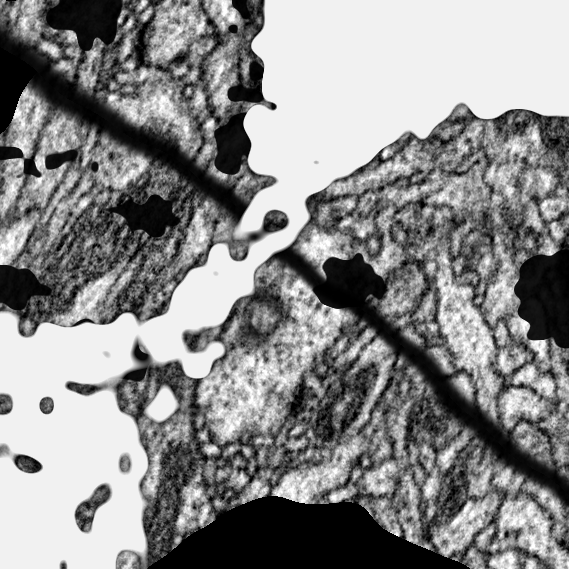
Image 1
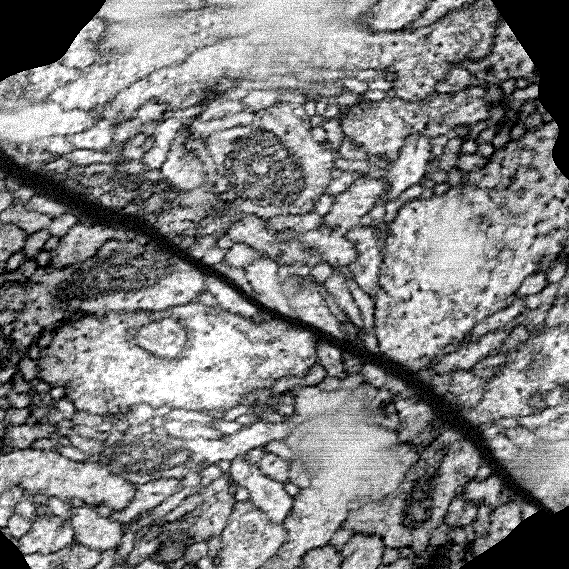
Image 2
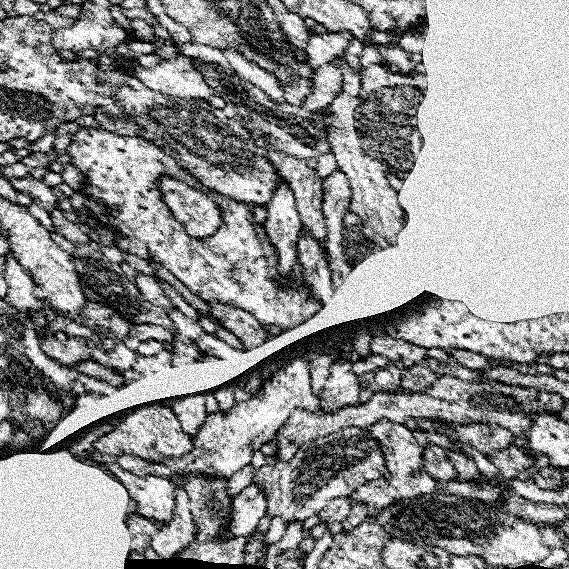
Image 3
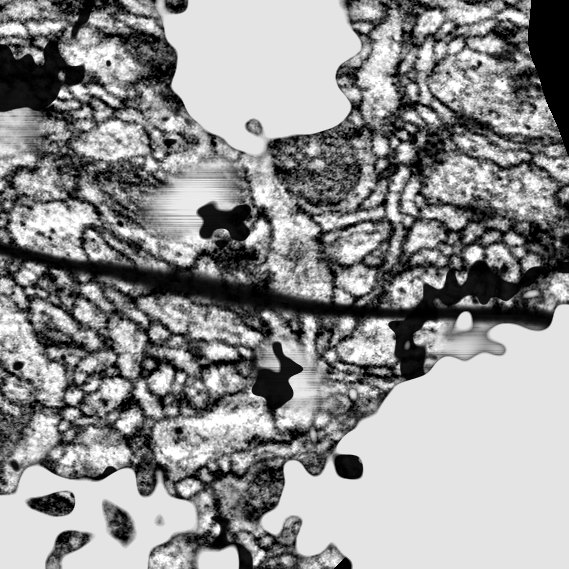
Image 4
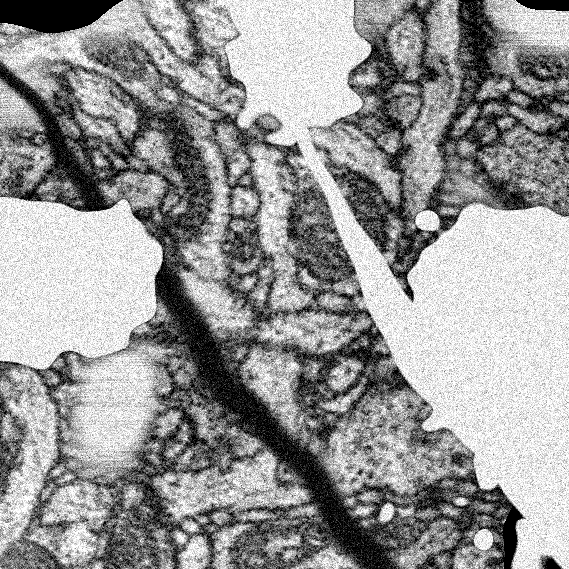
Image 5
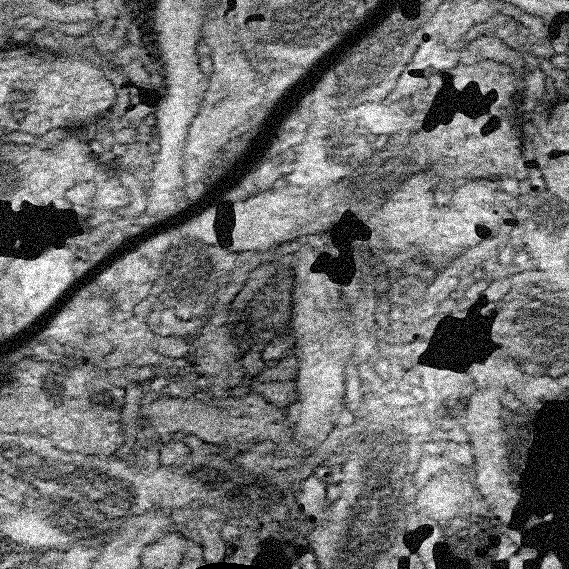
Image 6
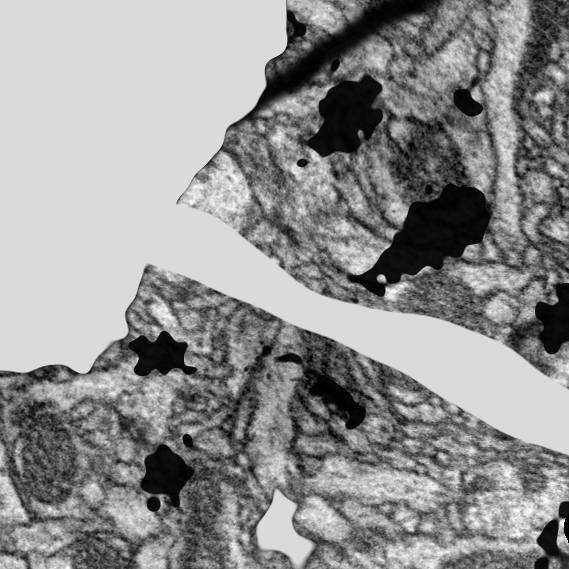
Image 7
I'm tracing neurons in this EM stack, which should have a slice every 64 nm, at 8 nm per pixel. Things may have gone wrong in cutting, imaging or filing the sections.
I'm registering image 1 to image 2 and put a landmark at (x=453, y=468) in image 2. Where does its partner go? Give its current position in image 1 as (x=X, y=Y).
(x=514, y=186)

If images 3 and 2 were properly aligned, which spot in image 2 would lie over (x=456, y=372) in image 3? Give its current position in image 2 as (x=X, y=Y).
(x=453, y=366)

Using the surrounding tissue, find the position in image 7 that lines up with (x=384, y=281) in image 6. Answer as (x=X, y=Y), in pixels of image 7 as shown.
(x=220, y=321)

